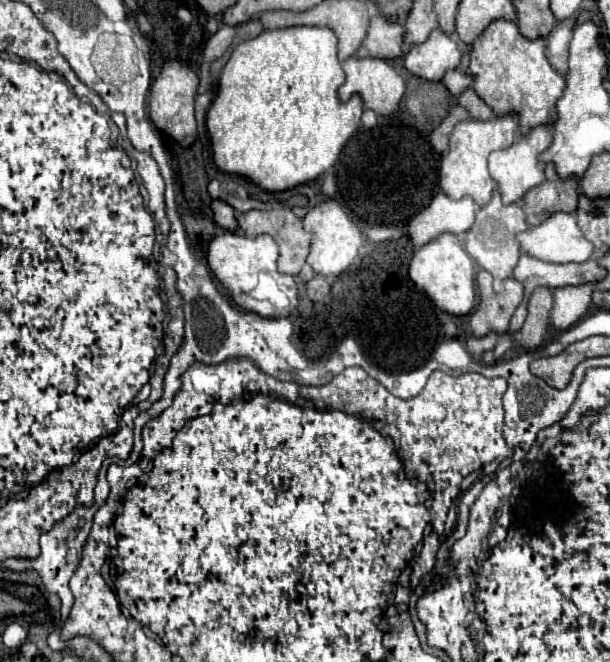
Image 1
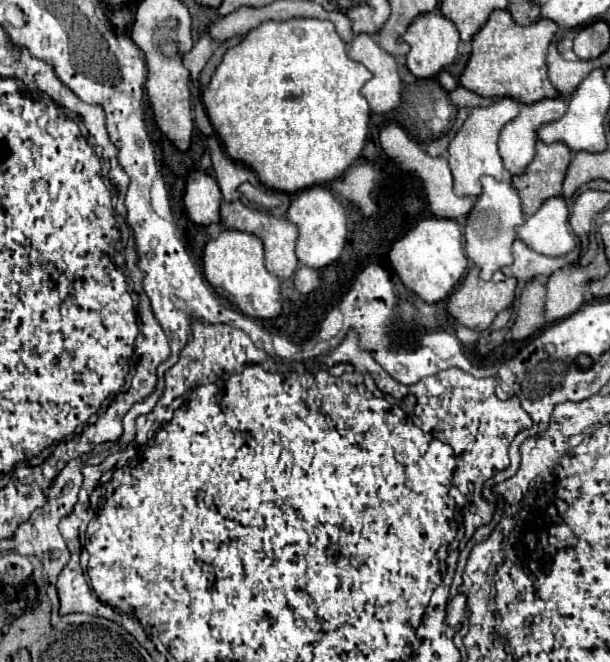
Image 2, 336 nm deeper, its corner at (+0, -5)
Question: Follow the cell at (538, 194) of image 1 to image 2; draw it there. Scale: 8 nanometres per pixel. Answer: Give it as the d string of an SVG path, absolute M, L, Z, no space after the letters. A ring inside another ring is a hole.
M536 143L536 157L522 175L512 177L512 185L520 195L522 213L528 217L538 211L544 199L560 195L564 173L572 159L572 151L564 143Z

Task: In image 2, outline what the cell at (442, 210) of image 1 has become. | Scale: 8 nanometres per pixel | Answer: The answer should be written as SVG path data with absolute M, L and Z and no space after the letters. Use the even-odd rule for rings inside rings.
M388 123L380 131L380 147L404 171L414 171L424 181L424 189L426 189L426 197L428 197L428 203L430 203L430 211L436 217L464 219L470 213L474 201L472 201L472 197L456 197L454 195L454 191L452 191L452 173L450 173L450 167L448 167L448 159L446 157L442 157L442 155L440 157L428 155L424 149L420 149L420 145L398 123Z

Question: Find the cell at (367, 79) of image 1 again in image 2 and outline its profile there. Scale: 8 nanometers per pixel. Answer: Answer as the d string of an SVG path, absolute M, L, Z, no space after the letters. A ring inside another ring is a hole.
M366 33L354 37L348 57L372 71L372 79L362 87L362 95L368 99L370 111L388 113L396 109L402 93L402 81L396 69L396 59L384 49L380 49L380 45Z

